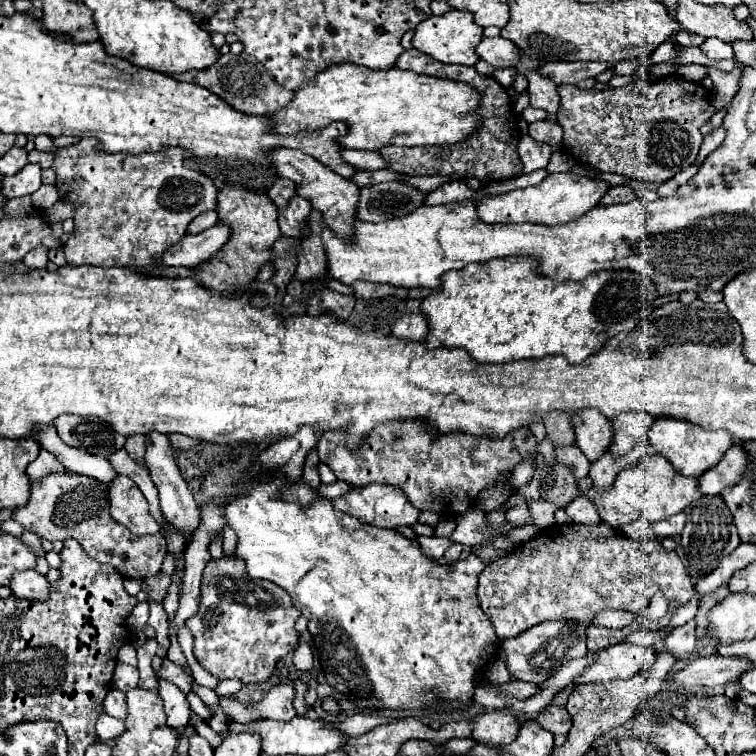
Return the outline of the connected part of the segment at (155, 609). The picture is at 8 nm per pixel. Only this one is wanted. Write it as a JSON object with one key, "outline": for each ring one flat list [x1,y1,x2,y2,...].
{"outline":[[151,602,151,616,149,616,149,626,155,628,155,634,157,634,157,642,159,642,159,648,157,648,157,656,161,660,167,658,167,648,169,648,169,628,167,628,167,612,163,610,161,604,157,602]]}

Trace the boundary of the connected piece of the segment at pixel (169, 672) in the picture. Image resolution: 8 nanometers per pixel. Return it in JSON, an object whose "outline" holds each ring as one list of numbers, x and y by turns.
{"outline":[[165,660,157,672,157,678,159,680,167,680,171,684,175,684,183,694,189,694,191,692,191,676,181,668,181,666,175,666,171,660]]}

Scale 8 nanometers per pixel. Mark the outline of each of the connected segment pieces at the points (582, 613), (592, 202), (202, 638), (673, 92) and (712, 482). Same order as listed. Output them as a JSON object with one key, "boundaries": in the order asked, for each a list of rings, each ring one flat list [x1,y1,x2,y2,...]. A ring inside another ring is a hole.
{"boundaries":[[[605,522,597,524,555,524,529,542,517,546,507,556,491,562,479,576,479,606,491,616,495,634,499,640,519,636,535,624,545,620,587,620,591,622,601,610,625,610,635,616,643,616,655,592,663,592,669,602,669,616,675,608,687,604,695,594,693,580,687,574,681,558,675,551,667,552,657,540,633,540,621,536,621,530,613,530]],[[573,172,549,174,537,186,517,188,517,190,511,190,507,194,501,194,501,196,483,198,481,202,477,202,477,212,479,212,479,218,487,224,495,224,495,222,505,222,505,224,531,222,531,224,545,224,545,226,565,224,565,222,577,220,587,210,597,206,607,190,609,190,609,184,599,180,599,178,577,176],[519,218,523,218,523,220,519,220],[541,218,561,218,561,220,541,220]],[[223,556,217,560,209,560,201,578,201,602,195,616,187,620,191,634,195,638,193,654,197,662,217,678,237,678,243,684,261,684,267,682,275,674,277,660,287,656,297,648,299,634,295,632,295,622,301,612,293,606,291,596,273,582,253,580,243,574,245,562,237,556]],[[665,76,655,82,641,80,623,88,607,90,581,90,577,86,559,86,561,110,557,112,557,122,563,128,563,148,577,162,597,168,599,172,615,172,641,182,661,184,673,178,683,168,691,166,697,158,699,146,703,142,701,126,717,112,713,104,713,92,703,84,687,82,681,76]],[[731,446,727,454,711,470,703,472,699,480,699,490,703,494,719,494,727,486,735,486,745,470,745,450,741,446]]]}

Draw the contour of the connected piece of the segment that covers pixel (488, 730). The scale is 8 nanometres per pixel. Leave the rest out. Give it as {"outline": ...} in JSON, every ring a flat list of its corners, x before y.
{"outline":[[489,712,489,714,479,714,475,716,475,730,473,730,473,738,479,744,485,746,507,746,511,744,519,730,521,730,521,722,515,714,511,712]]}

